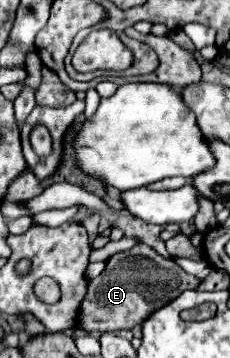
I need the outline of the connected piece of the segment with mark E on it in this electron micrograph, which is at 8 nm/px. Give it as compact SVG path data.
M134 245L128 251L108 259L106 269L88 285L86 299L80 307L80 329L84 331L116 331L140 325L154 309L170 303L186 289L196 289L198 277L188 275L172 259L164 259L148 245Z

